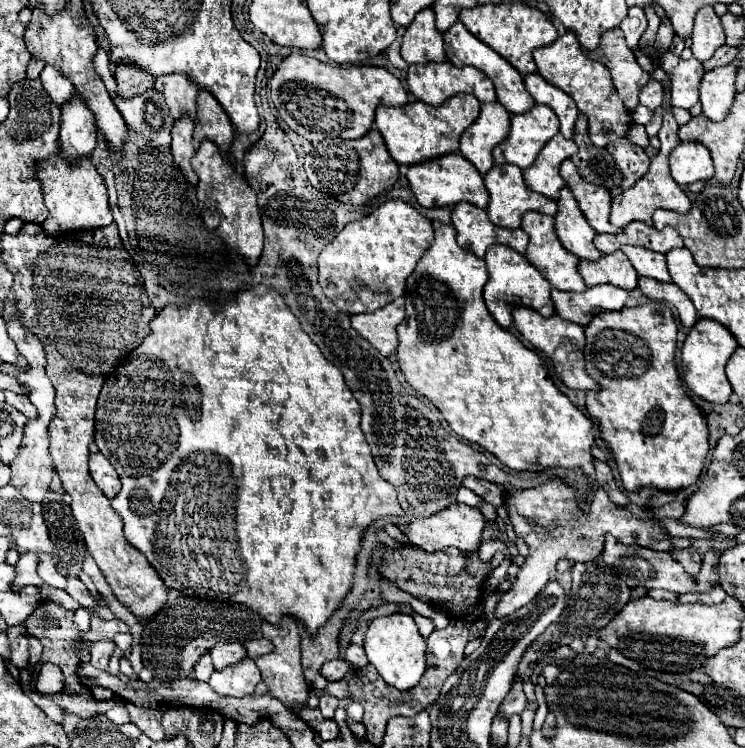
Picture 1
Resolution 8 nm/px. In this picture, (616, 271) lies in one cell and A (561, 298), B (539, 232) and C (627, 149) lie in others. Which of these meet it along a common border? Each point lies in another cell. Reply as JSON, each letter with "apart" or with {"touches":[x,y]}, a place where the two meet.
{"A":{"touches":[610,284]},"B":{"touches":[581,274]},"C":"apart"}

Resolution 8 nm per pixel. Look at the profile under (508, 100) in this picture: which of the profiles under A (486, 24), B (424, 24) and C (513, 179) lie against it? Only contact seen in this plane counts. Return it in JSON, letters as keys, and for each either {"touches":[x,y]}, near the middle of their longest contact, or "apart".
{"A":{"touches":[491,48]},"B":{"touches":[444,46]},"C":"apart"}

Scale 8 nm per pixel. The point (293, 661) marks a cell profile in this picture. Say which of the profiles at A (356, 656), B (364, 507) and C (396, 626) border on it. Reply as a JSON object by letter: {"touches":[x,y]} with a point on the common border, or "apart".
{"A":"apart","B":{"touches":[281,618]},"C":"apart"}

